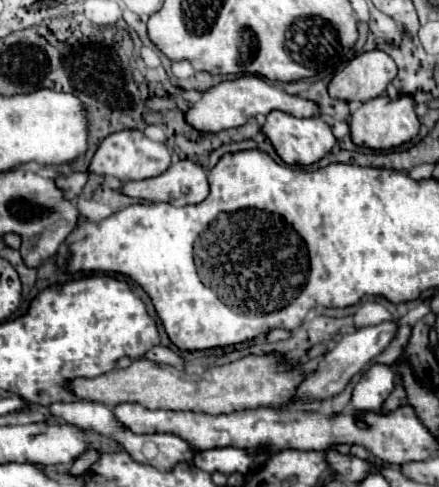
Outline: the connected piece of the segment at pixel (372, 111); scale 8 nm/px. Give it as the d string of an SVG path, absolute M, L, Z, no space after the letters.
M401 95L399 99L391 101L389 97L375 97L367 103L363 103L349 119L351 127L351 139L359 147L369 149L393 149L407 141L411 141L419 131L419 119L415 115L413 99L409 95Z

